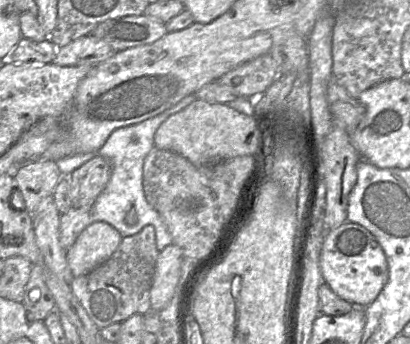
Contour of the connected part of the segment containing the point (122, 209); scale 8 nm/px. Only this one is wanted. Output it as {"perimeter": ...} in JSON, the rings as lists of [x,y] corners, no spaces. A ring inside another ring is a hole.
{"perimeter":[[[195,94],[187,95],[177,104],[154,117],[137,124],[114,130],[109,135],[104,145],[97,151],[73,154],[55,161],[63,176],[70,175],[75,169],[97,155],[106,158],[111,163],[110,179],[91,208],[91,214],[94,221],[108,223],[119,232],[122,238],[135,235],[145,226],[150,225],[153,226],[155,230],[155,243],[159,252],[166,246],[173,244],[171,234],[169,233],[163,218],[145,198],[143,191],[143,164],[146,156],[154,147],[154,136],[158,127],[168,117],[183,110],[196,99],[198,98]],[[131,210],[135,212],[137,221],[133,225],[128,225],[125,223],[125,217]]]}

